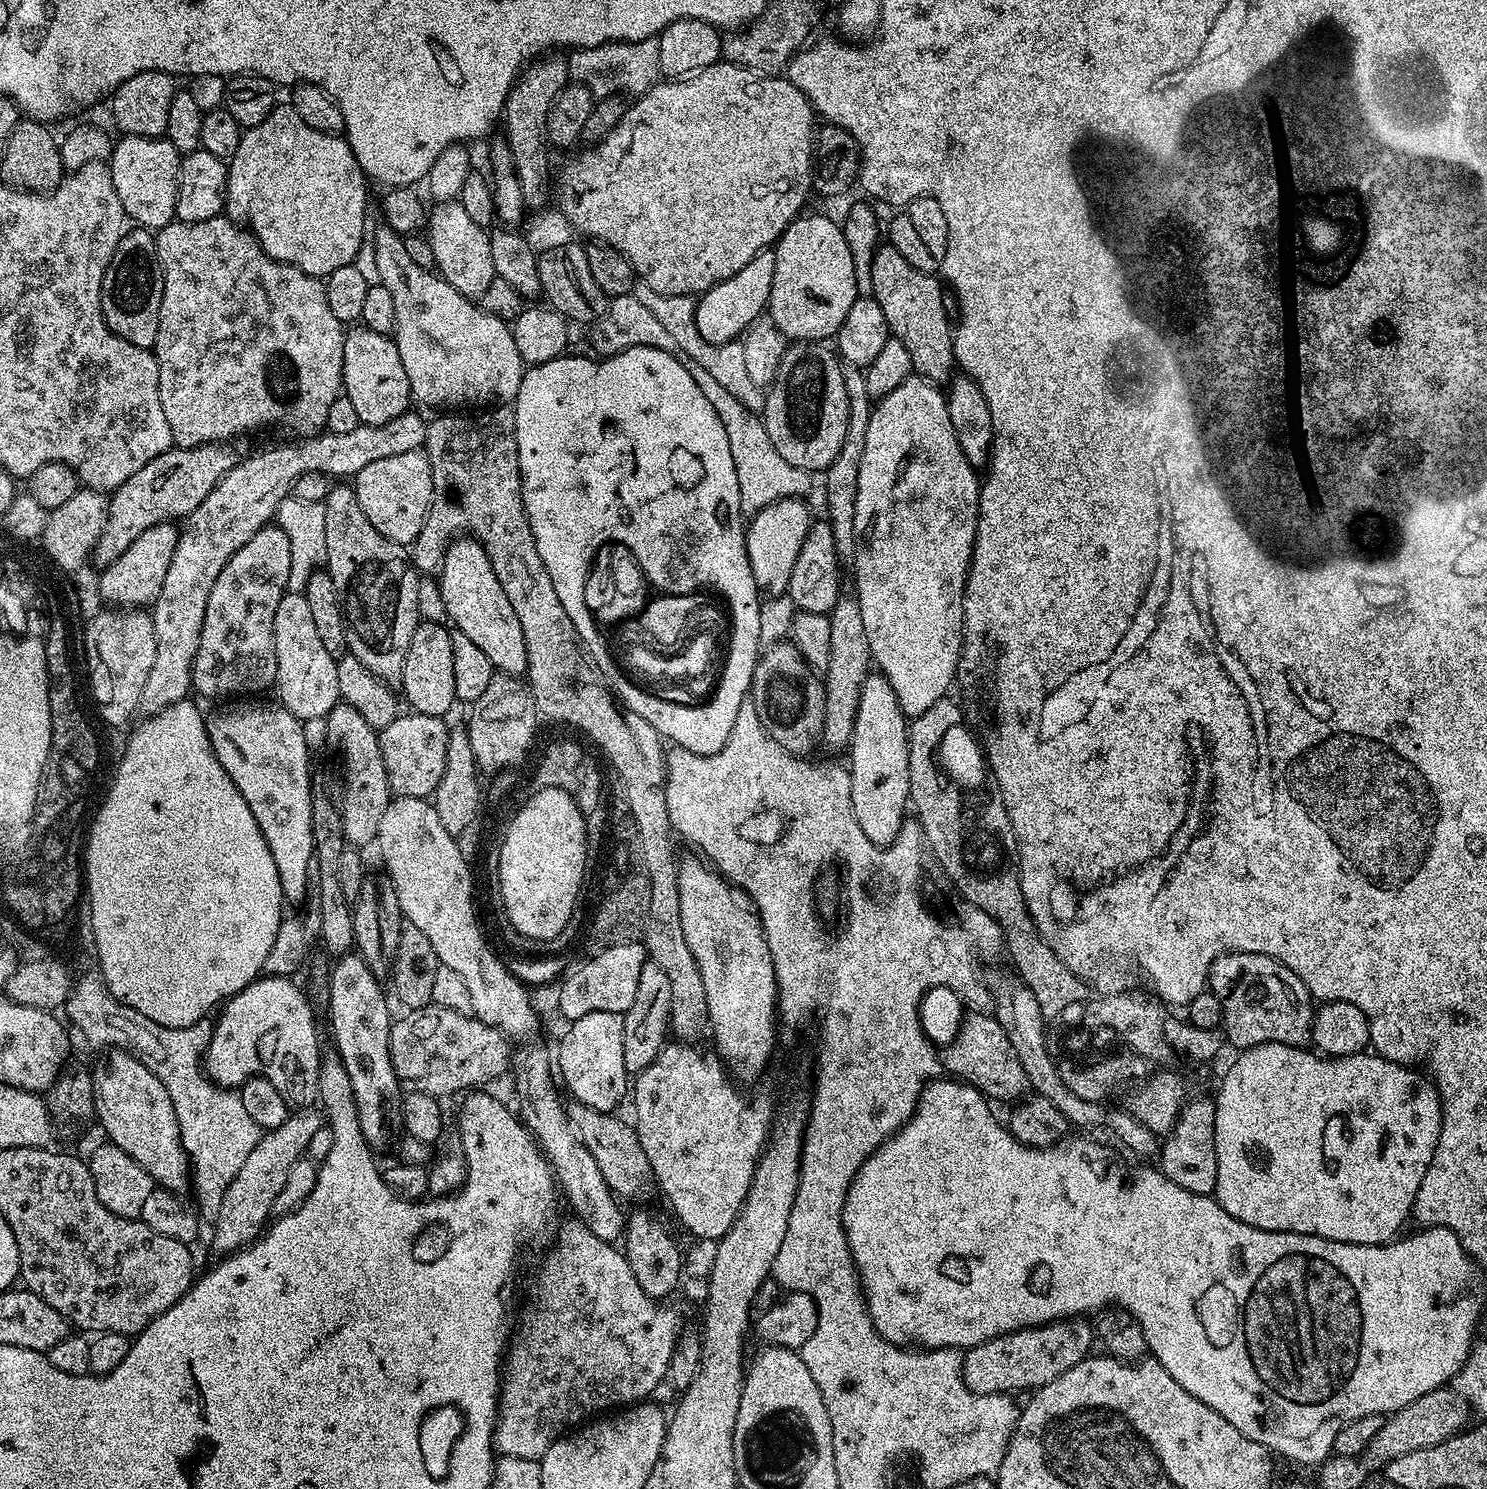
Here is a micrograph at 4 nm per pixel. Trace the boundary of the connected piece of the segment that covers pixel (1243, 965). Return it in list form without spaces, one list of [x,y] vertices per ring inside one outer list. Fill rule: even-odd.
[[[1224,952],[1215,960],[1208,971],[1207,991],[1218,998],[1222,1006],[1222,1032],[1228,1035],[1236,1050],[1262,1046],[1263,1044],[1289,1044],[1295,1048],[1307,1045],[1312,1039],[1312,1013],[1314,997],[1294,970],[1266,954],[1249,952]]]

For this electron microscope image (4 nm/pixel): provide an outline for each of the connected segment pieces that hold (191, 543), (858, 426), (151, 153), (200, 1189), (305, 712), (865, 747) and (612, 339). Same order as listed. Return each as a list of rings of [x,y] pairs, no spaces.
[[[409,410],[382,426],[360,423],[350,434],[325,431],[324,436],[312,436],[297,444],[284,444],[281,448],[268,448],[241,458],[214,490],[202,498],[202,504],[188,515],[180,528],[178,546],[174,546],[174,558],[170,558],[170,570],[166,570],[162,590],[158,590],[156,603],[150,608],[158,650],[154,650],[154,667],[150,678],[146,678],[139,711],[144,712],[145,717],[153,716],[192,692],[192,663],[198,654],[206,601],[214,578],[222,574],[222,566],[226,566],[232,555],[242,550],[258,530],[273,523],[279,504],[290,496],[298,478],[308,472],[320,472],[332,478],[355,478],[362,466],[370,466],[370,462],[378,462],[378,458],[423,449],[427,429],[425,417]]]
[[[844,364],[843,369],[848,399],[846,438],[842,442],[842,450],[838,450],[838,458],[834,458],[832,465],[823,473],[822,479],[824,479],[824,500],[828,503],[826,516],[832,525],[837,557],[852,558],[856,554],[857,542],[854,530],[854,505],[858,503],[858,466],[862,466],[862,446],[866,446],[866,426],[870,426],[874,401],[866,390],[864,372],[853,364]]]
[[[121,135],[119,139],[112,145],[107,166],[114,178],[114,190],[118,190],[118,202],[122,202],[125,217],[141,228],[165,228],[176,219],[178,170],[182,153],[167,138]]]
[[[99,974],[84,976],[81,980],[79,977],[73,983],[62,1012],[68,1015],[67,1023],[72,1023],[96,1050],[126,1050],[166,1086],[166,1094],[170,1094],[170,1102],[174,1102],[182,1146],[188,1155],[190,1184],[193,1189],[196,1187],[195,1207],[201,1221],[215,1221],[226,1186],[234,1182],[234,1174],[242,1170],[250,1150],[258,1146],[262,1129],[243,1108],[239,1091],[213,1082],[202,1067],[204,1051],[212,1037],[212,1024],[202,1019],[185,1028],[158,1026],[158,1022],[150,1022],[146,1014],[138,1014],[138,1010],[118,1002]]]
[[[285,591],[274,613],[274,658],[276,659],[275,691],[280,691],[279,703],[299,720],[328,717],[335,704],[341,703],[338,686],[337,657],[322,646],[318,626],[310,614],[307,598],[299,592]]]
[[[870,674],[860,691],[858,714],[854,718],[850,745],[850,798],[862,834],[879,848],[886,848],[896,841],[910,808],[908,726],[909,721],[894,694],[894,686],[890,686],[886,677]]]
[[[633,293],[615,296],[609,301],[607,310],[595,321],[590,332],[590,342],[598,352],[597,355],[607,358],[624,349],[634,346],[656,348],[678,358],[678,362],[686,367],[690,376],[702,389],[702,394],[710,401],[710,406],[718,410],[718,418],[722,418],[722,426],[726,426],[726,438],[730,442],[730,454],[734,454],[734,470],[738,474],[738,494],[740,495],[740,511],[745,514],[761,512],[779,500],[807,497],[812,488],[813,473],[802,470],[798,466],[790,466],[778,450],[774,450],[774,442],[770,442],[770,434],[766,434],[763,419],[757,413],[746,410],[742,402],[734,394],[728,393],[719,385],[719,381],[711,376],[698,362],[682,349],[658,321],[649,308],[637,300]]]

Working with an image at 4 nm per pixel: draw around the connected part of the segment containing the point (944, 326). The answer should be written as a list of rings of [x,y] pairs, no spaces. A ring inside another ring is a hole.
[[[877,247],[872,263],[872,296],[882,306],[882,314],[886,314],[889,333],[906,346],[915,375],[933,382],[947,382],[957,367],[952,349],[954,328],[951,323],[948,325],[948,312],[944,309],[945,289],[936,279],[933,273],[910,266],[896,248]]]

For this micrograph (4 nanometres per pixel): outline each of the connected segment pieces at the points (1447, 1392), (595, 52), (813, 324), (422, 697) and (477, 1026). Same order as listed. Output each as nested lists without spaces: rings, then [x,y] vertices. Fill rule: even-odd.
[[[1445,1386],[1430,1394],[1422,1394],[1422,1398],[1410,1402],[1410,1406],[1402,1406],[1385,1419],[1382,1430],[1374,1434],[1367,1446],[1368,1464],[1380,1470],[1394,1458],[1402,1458],[1402,1454],[1411,1454],[1426,1446],[1438,1446],[1456,1433],[1465,1431],[1469,1423],[1468,1416],[1470,1417],[1468,1403],[1456,1393],[1455,1387]]]
[[[659,39],[613,40],[593,48],[578,48],[567,53],[568,75],[575,83],[585,84],[596,98],[616,98],[625,92],[628,98],[643,96],[661,79],[658,62]]]
[[[801,214],[793,220],[774,245],[774,280],[766,314],[778,326],[788,342],[828,342],[840,331],[850,306],[856,301],[854,258],[850,258],[850,246],[846,246],[846,234],[839,223],[828,216]]]
[[[425,619],[416,627],[414,630],[414,638],[410,638],[410,650],[406,650],[406,666],[404,667],[404,673],[400,679],[400,684],[402,685],[402,689],[404,688],[405,697],[403,696],[403,699],[406,701],[406,704],[406,699],[408,699],[409,709],[411,709],[412,712],[421,712],[427,716],[447,717],[446,714],[451,710],[452,704],[455,705],[457,703],[456,691],[454,690],[454,646],[452,645],[452,632],[449,631],[449,629],[446,630],[442,625],[435,624],[434,621],[428,619]]]
[[[433,1003],[424,1008],[413,1008],[403,1014],[405,1016],[401,1020],[399,1017],[390,1030],[390,1058],[397,1078],[407,1091],[445,1098],[444,1096],[452,1096],[455,1092],[463,1093],[465,1090],[488,1086],[484,1084],[498,1079],[507,1068],[509,1071],[510,1061],[514,1056],[513,1045],[508,1045],[509,1037],[494,1026],[476,1019],[475,1015],[458,1014]]]

